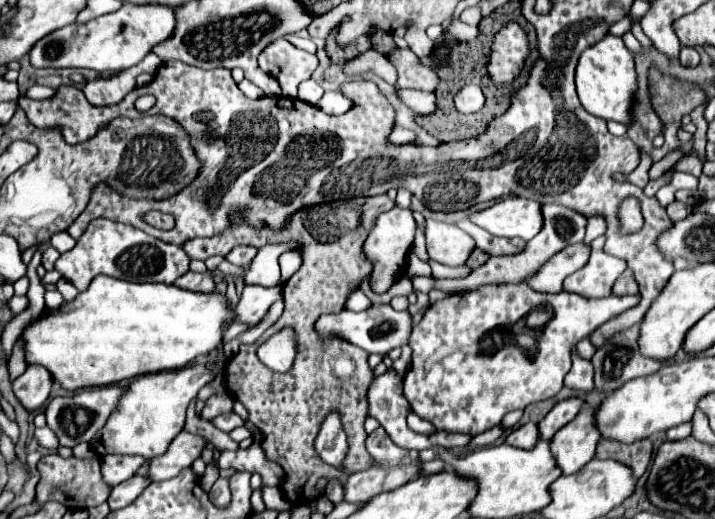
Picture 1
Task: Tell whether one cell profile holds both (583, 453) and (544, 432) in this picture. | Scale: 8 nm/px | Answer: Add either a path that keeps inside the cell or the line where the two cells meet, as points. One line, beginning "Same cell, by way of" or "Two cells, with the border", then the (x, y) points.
Two cells, with the border (549, 441), (561, 427), (573, 421), (585, 405)

